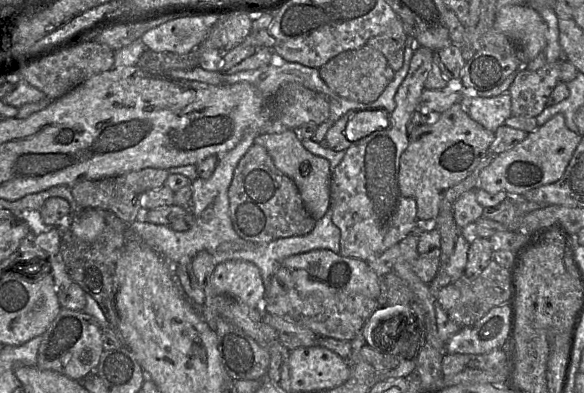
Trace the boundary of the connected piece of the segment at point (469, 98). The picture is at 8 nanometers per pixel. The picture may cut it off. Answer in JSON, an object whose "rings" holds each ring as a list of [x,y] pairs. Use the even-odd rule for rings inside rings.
{"rings":[[[508,92],[494,97],[466,94],[463,104],[473,120],[493,133],[512,116],[511,97]]]}

